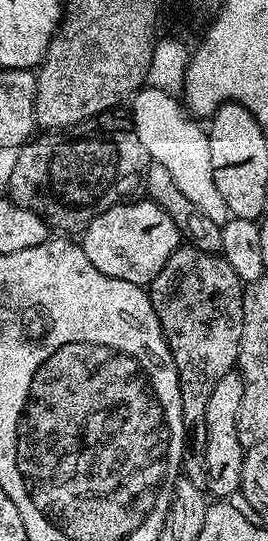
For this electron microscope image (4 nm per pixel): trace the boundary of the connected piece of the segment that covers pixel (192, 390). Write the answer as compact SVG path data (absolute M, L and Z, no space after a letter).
M189 244L179 245L160 276L148 287L150 303L160 320L162 335L174 353L180 380L180 400L186 415L186 447L182 453L185 477L192 484L206 485L206 419L208 396L226 374L235 369L244 328L244 283L232 272L221 253L201 250Z

